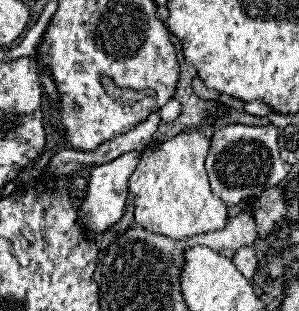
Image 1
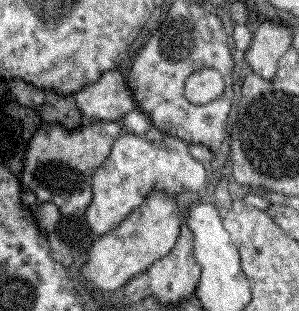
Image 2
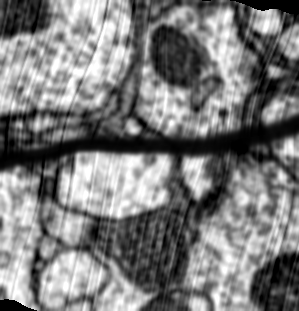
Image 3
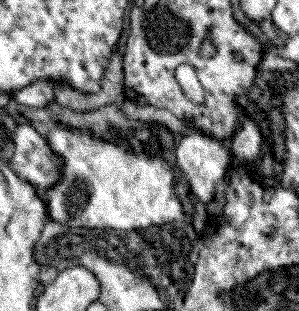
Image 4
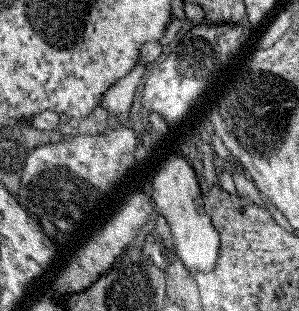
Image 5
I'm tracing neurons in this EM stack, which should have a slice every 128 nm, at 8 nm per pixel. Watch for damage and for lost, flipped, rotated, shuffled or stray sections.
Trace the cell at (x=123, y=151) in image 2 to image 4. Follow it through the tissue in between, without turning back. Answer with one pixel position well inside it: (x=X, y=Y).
(x=101, y=190)

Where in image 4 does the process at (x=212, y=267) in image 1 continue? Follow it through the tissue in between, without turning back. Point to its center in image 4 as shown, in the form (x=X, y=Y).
(x=64, y=302)

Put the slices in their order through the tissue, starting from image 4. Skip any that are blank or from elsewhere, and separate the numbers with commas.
4, 3, 1, 5, 2

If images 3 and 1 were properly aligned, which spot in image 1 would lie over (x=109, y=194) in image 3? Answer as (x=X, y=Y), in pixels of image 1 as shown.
(x=181, y=207)

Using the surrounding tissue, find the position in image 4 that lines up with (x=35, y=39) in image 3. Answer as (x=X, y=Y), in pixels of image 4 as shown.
(x=28, y=14)

